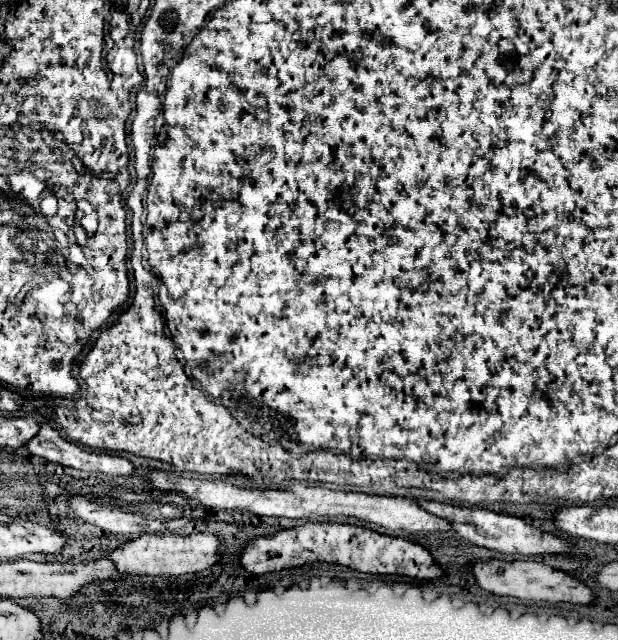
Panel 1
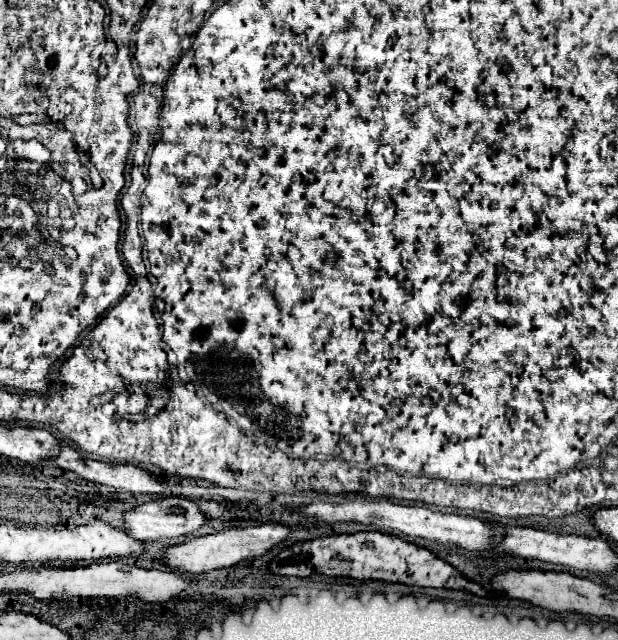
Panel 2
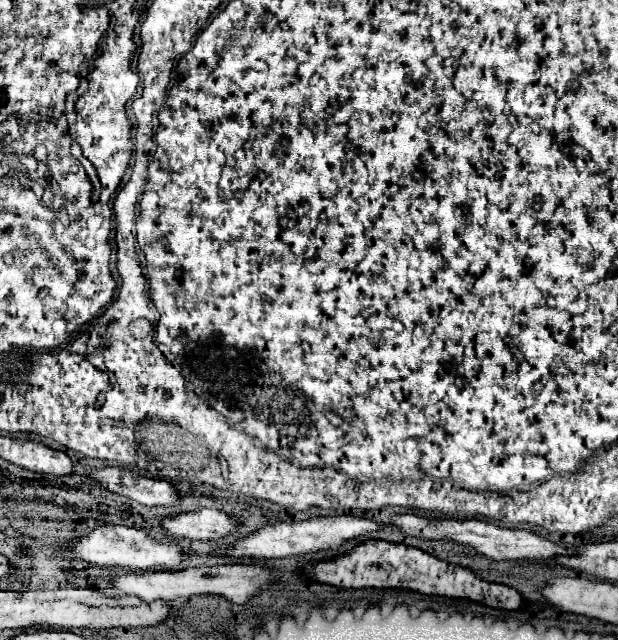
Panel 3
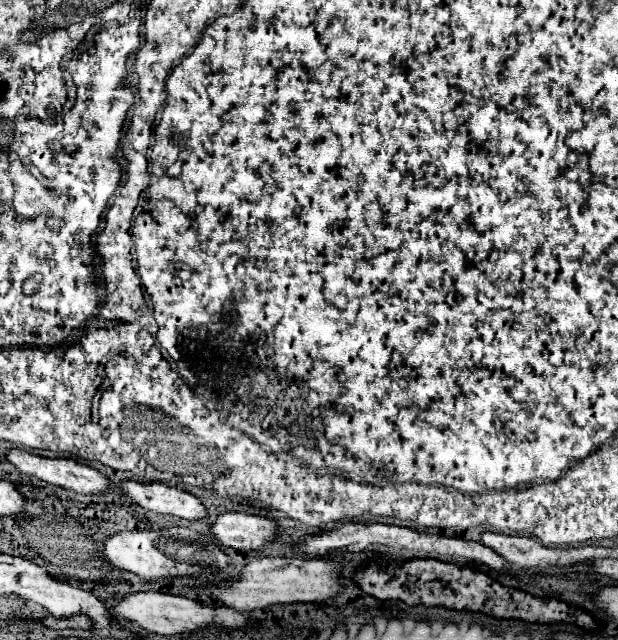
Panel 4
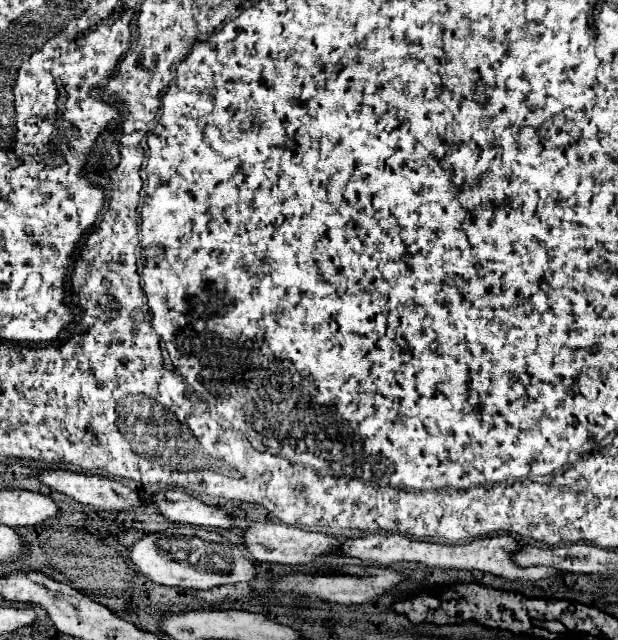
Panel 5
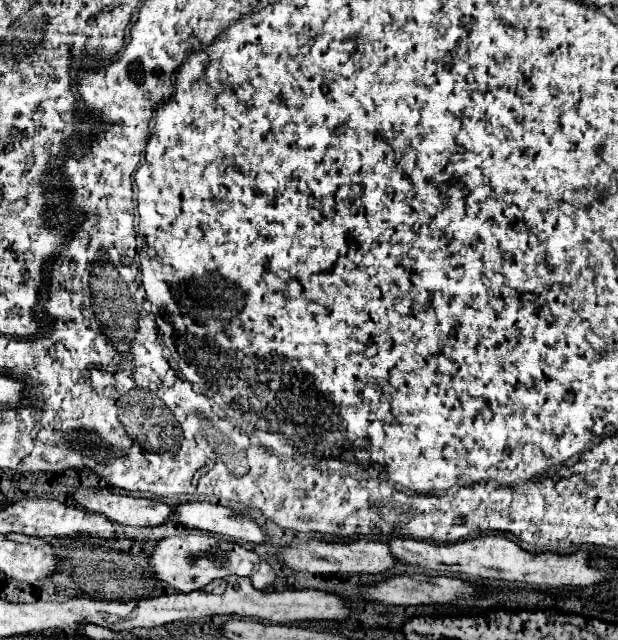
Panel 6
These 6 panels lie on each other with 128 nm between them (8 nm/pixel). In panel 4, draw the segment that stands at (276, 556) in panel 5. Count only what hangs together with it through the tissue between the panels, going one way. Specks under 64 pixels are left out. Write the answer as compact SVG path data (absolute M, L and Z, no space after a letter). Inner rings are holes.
M224 512L210 526L210 534L234 550L260 550L276 534L276 522L264 516Z

